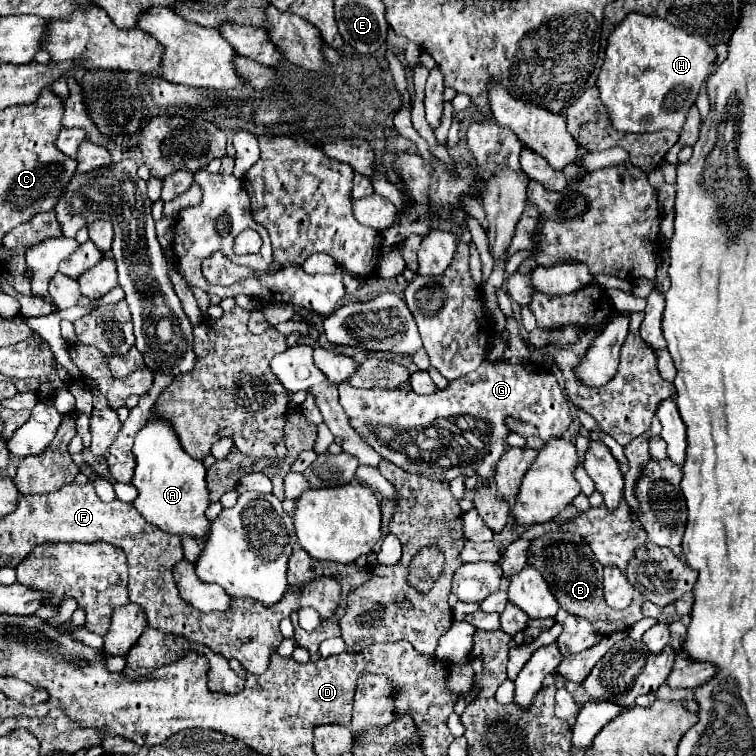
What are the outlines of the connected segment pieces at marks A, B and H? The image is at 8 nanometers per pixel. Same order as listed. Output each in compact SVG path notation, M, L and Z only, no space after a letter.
M151 420L139 430L135 436L133 454L137 462L133 486L139 492L133 506L139 510L139 514L167 534L191 536L195 540L205 538L209 532L209 518L205 516L209 492L205 486L203 462L191 458L181 448L173 428L163 420Z
M553 528L543 536L531 540L531 546L527 552L527 566L533 566L535 570L541 572L541 576L547 580L553 596L557 598L563 610L567 610L573 616L589 620L595 628L599 628L599 632L603 632L603 636L617 630L627 630L629 626L633 626L637 620L643 618L641 614L643 596L635 596L635 604L629 606L627 610L613 610L607 606L603 598L603 588L601 588L603 566L595 558L589 544L575 532Z
M631 12L609 36L597 88L609 122L619 132L681 132L701 84L711 76L715 50L701 36L687 34L667 20Z

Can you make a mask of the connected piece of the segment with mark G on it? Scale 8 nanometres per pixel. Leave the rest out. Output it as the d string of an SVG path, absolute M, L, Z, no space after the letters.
M505 360L499 362L483 362L475 372L469 372L467 376L461 376L459 380L449 382L447 388L435 390L429 396L415 394L405 388L395 390L375 390L375 388L353 388L349 384L339 384L339 398L341 406L349 416L349 424L355 428L355 432L385 460L391 460L395 466L403 468L405 472L423 474L431 480L439 482L451 482L457 476L477 476L479 486L491 484L491 478L495 474L495 466L503 452L509 448L505 442L511 430L507 428L507 418L515 418L523 424L533 424L539 428L539 438L545 442L549 438L559 438L571 424L571 406L567 396L557 384L557 378L553 372L533 364L533 362L519 362L519 364L507 364Z

